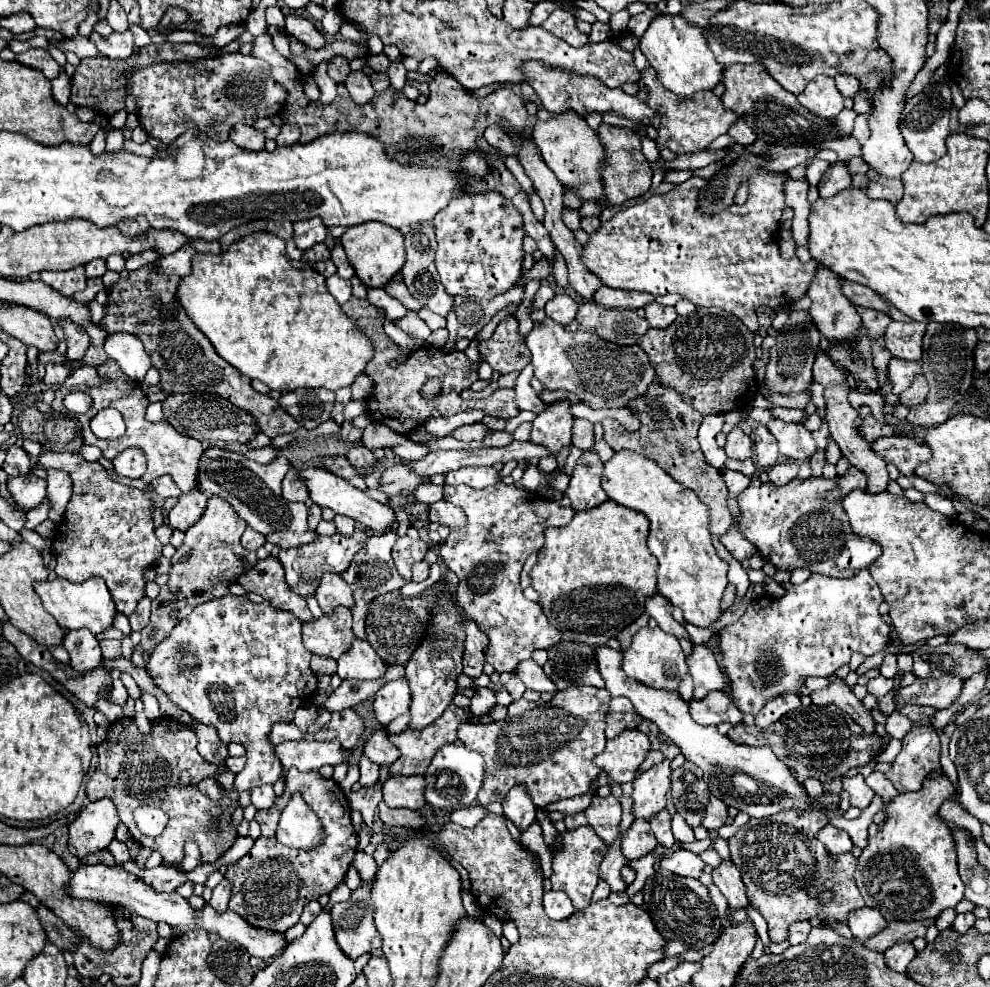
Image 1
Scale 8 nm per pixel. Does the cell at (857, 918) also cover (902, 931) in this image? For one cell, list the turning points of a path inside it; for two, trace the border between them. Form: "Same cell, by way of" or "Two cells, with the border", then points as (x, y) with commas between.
Two cells, with the border (854, 937), (861, 938), (861, 941), (867, 940), (874, 936), (874, 934), (884, 930), (887, 923)

